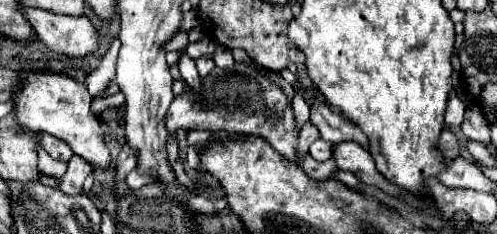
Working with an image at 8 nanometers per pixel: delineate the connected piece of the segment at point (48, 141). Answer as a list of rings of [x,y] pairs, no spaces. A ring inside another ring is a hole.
[[[41,134],[41,146],[47,150],[49,156],[53,156],[57,160],[63,160],[63,162],[69,162],[71,156],[73,156],[67,142],[63,142],[63,140],[59,140],[59,138],[51,136],[51,134]]]

